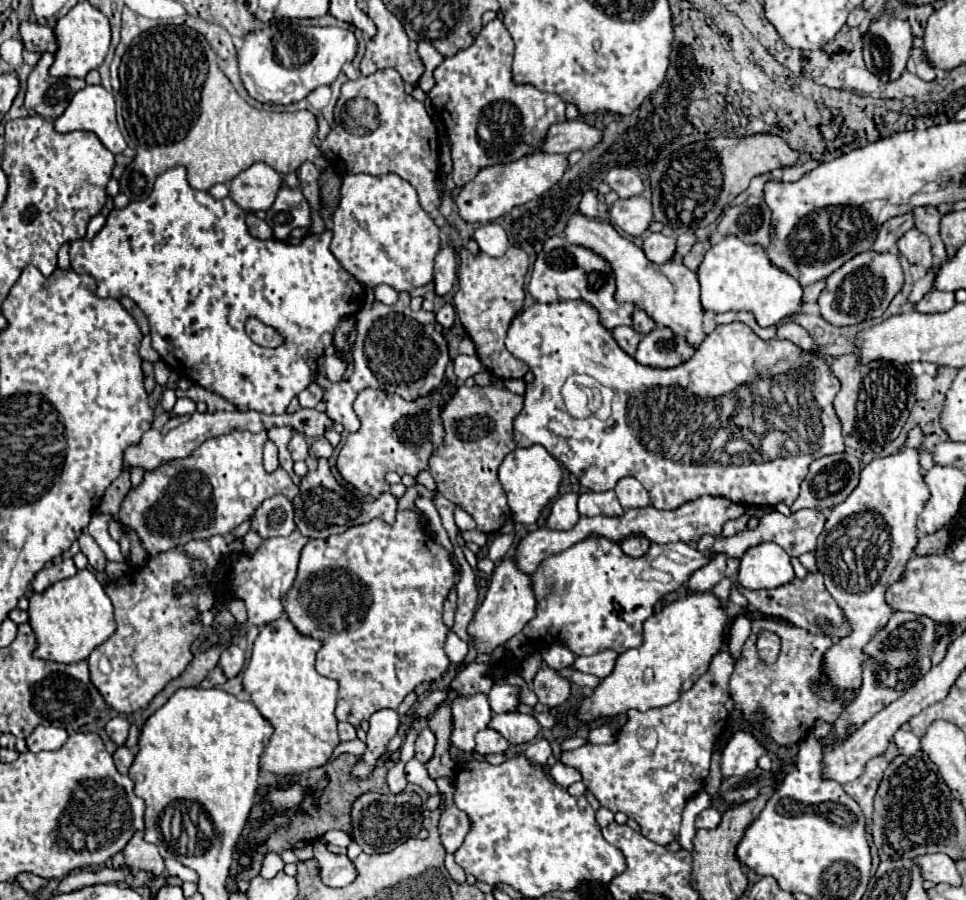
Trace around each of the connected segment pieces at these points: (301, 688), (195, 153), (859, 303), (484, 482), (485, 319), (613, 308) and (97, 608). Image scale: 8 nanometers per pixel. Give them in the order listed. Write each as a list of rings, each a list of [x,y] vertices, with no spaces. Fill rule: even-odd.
[[[283,616],[261,628],[261,632],[253,644],[251,660],[243,672],[243,688],[249,692],[251,702],[259,708],[259,712],[275,728],[265,752],[261,754],[261,764],[259,764],[261,770],[271,772],[275,776],[287,776],[287,774],[295,776],[305,770],[319,768],[331,758],[335,746],[339,744],[337,718],[333,714],[335,702],[337,702],[337,682],[321,676],[315,670],[315,654],[319,648],[321,648],[319,640],[299,634],[295,630],[295,626]]]
[[[157,26],[137,38],[125,50],[121,66],[121,94],[125,98],[125,126],[137,144],[135,160],[125,168],[119,186],[129,200],[145,200],[151,194],[159,174],[173,166],[187,168],[187,182],[195,190],[207,192],[217,182],[229,182],[255,162],[267,162],[281,174],[295,172],[303,162],[315,160],[319,148],[313,144],[317,120],[309,110],[299,112],[265,112],[249,106],[231,86],[229,78],[219,70],[217,56],[203,38],[187,26]]]
[[[869,250],[845,262],[839,270],[827,276],[825,282],[827,284],[817,300],[821,308],[821,316],[833,326],[851,326],[877,318],[887,310],[889,302],[903,286],[903,270],[897,254],[891,252],[879,254],[875,250]]]
[[[459,386],[457,392],[447,402],[441,418],[445,426],[445,446],[441,446],[429,460],[431,476],[437,484],[437,490],[455,506],[461,506],[465,512],[469,512],[477,524],[479,532],[495,534],[499,528],[511,520],[511,510],[507,504],[507,496],[501,488],[501,482],[497,478],[497,468],[503,462],[503,458],[515,450],[513,440],[513,418],[523,408],[523,396],[509,392],[507,388],[497,386]]]
[[[511,246],[505,256],[491,258],[483,252],[473,256],[467,248],[459,248],[459,290],[453,296],[453,304],[457,310],[457,316],[461,318],[461,326],[471,336],[473,344],[477,346],[477,356],[481,364],[497,378],[523,378],[527,374],[527,364],[515,358],[503,344],[507,328],[513,320],[513,316],[521,310],[525,292],[525,270],[529,268],[529,258],[525,250]]]
[[[553,236],[543,244],[543,250],[539,252],[533,274],[529,280],[529,294],[537,302],[557,302],[557,300],[585,300],[591,304],[601,318],[601,324],[607,330],[613,330],[617,326],[631,326],[631,314],[635,310],[633,304],[619,304],[615,302],[615,276],[611,266],[597,256],[595,252],[569,244],[563,236]]]
[[[79,570],[75,576],[51,584],[43,592],[29,594],[29,624],[35,632],[37,646],[33,658],[55,662],[79,662],[85,660],[93,648],[103,644],[115,632],[113,604],[97,582],[93,572]]]

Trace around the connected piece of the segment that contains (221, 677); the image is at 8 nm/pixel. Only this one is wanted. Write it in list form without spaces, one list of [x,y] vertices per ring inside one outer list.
[[[215,666],[209,674],[207,674],[207,678],[203,680],[203,688],[215,688],[215,686],[221,686],[221,684],[225,684],[227,682],[227,678],[225,678],[225,674],[223,674],[223,670],[219,668],[219,666]]]

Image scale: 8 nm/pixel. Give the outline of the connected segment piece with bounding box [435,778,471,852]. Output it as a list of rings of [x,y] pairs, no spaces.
[[[437,778],[435,782],[439,786],[439,792],[445,796],[445,808],[443,808],[443,814],[439,820],[441,842],[443,842],[447,852],[455,852],[463,844],[467,832],[471,830],[471,820],[457,806],[453,806],[453,784],[451,784],[451,780]]]

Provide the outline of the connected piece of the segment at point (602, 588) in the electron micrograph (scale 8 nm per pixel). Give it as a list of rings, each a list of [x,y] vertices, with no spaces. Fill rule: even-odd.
[[[591,534],[591,538],[585,538],[583,542],[577,542],[575,546],[553,554],[551,558],[543,560],[543,566],[539,572],[531,576],[531,586],[533,594],[537,598],[537,616],[521,630],[521,634],[513,636],[505,646],[497,648],[491,654],[491,660],[485,664],[471,662],[467,664],[457,678],[449,684],[445,690],[435,690],[421,698],[413,712],[415,720],[411,722],[411,728],[407,732],[405,744],[401,746],[401,756],[397,766],[389,770],[387,784],[393,794],[399,794],[405,790],[407,780],[403,766],[407,760],[415,756],[415,738],[419,736],[419,730],[423,728],[423,722],[427,722],[435,710],[443,702],[451,702],[449,694],[453,692],[455,696],[471,696],[471,694],[489,694],[491,686],[497,682],[511,682],[511,686],[523,686],[523,704],[535,706],[537,696],[529,688],[529,684],[521,678],[519,672],[511,672],[503,676],[501,680],[495,680],[489,676],[489,670],[495,664],[519,664],[521,656],[527,656],[539,648],[539,644],[549,644],[549,634],[553,640],[565,644],[575,656],[583,654],[597,654],[601,650],[615,650],[615,652],[625,652],[629,648],[639,648],[643,642],[643,622],[653,614],[655,604],[667,594],[677,590],[681,584],[687,582],[687,578],[705,566],[707,560],[699,550],[683,544],[683,542],[673,542],[673,544],[651,544],[647,554],[643,558],[627,558],[623,554],[621,546],[617,542],[611,542],[607,538],[599,538]],[[669,550],[673,550],[673,560],[669,556]]]

